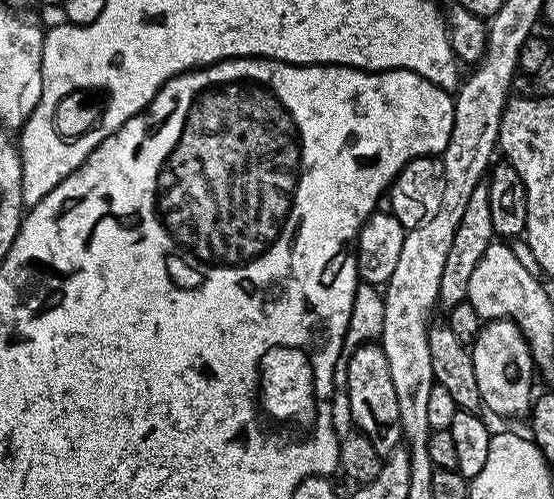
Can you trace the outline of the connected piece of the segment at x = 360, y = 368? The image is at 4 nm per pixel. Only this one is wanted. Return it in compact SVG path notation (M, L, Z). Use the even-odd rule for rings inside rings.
M367 344L351 349L344 365L353 425L361 434L368 436L368 440L372 440L372 448L376 448L378 454L388 455L404 442L400 428L400 407L396 404L396 387L392 385L392 372L388 372L388 356L384 356L381 345Z

